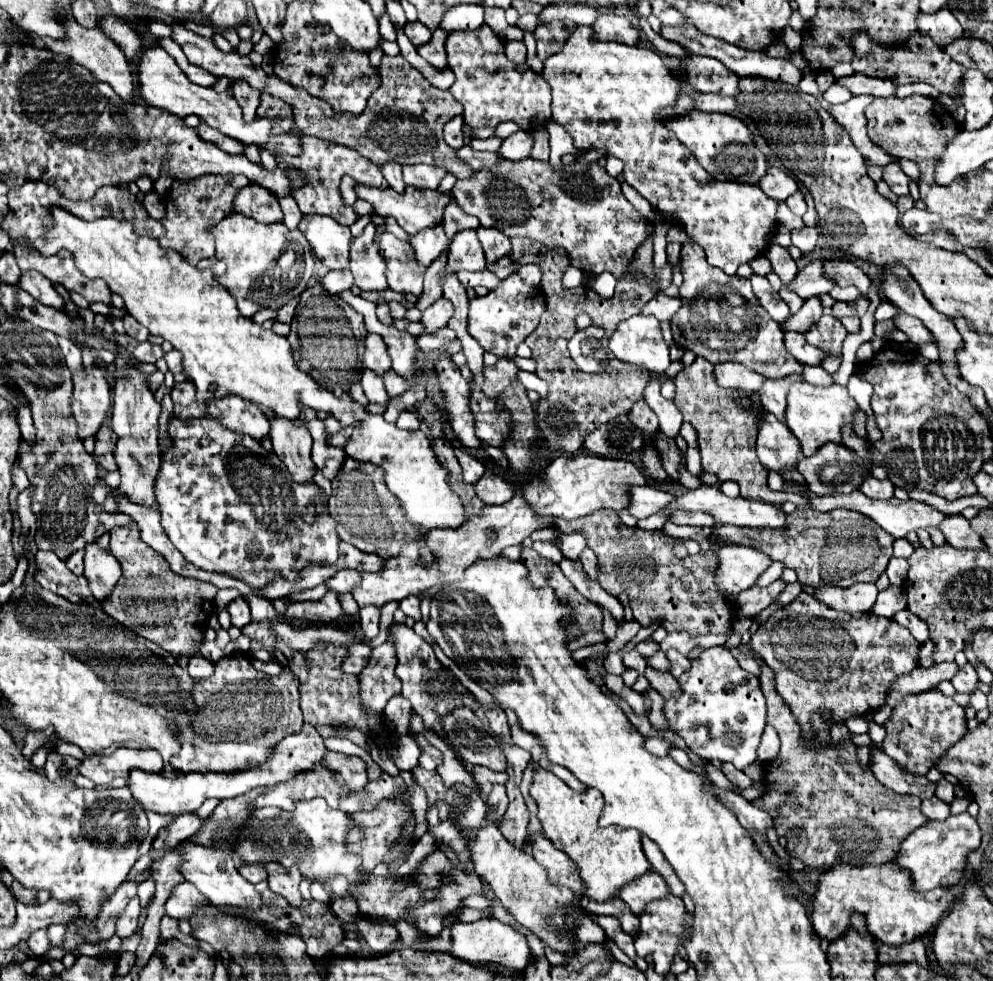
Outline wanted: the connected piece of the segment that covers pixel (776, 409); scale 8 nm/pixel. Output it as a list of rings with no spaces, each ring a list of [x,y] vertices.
[[[788,376],[784,380],[766,380],[764,386],[758,390],[760,398],[764,400],[764,408],[782,422],[784,422],[784,412],[786,412],[788,390],[790,390],[792,382],[796,382],[796,380],[800,380],[800,376]]]

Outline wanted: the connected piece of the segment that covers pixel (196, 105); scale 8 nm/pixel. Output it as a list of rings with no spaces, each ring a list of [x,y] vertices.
[[[160,46],[156,48],[148,48],[144,52],[144,56],[140,58],[138,64],[138,74],[140,74],[140,92],[146,100],[146,104],[156,106],[156,108],[164,108],[180,118],[188,116],[188,114],[196,114],[202,122],[206,122],[208,126],[220,130],[226,136],[232,136],[244,144],[256,144],[260,148],[266,148],[268,152],[274,154],[288,154],[288,156],[300,156],[302,154],[302,146],[300,146],[300,132],[298,130],[290,130],[284,134],[272,134],[272,128],[280,124],[280,118],[260,118],[256,116],[254,120],[246,122],[240,104],[236,102],[234,94],[226,92],[214,92],[212,88],[204,88],[198,86],[194,82],[188,80],[188,76],[178,68],[178,64],[174,62],[172,56],[168,56],[168,52]]]

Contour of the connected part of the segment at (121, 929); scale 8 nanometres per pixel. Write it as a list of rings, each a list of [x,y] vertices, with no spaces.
[[[134,896],[134,898],[128,902],[126,910],[118,916],[116,934],[118,934],[120,938],[132,936],[132,934],[136,932],[136,928],[138,928],[138,918],[140,918],[140,898]]]

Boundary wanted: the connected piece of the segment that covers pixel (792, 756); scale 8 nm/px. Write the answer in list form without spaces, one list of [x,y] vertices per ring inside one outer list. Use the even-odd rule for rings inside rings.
[[[748,646],[740,648],[752,654],[762,666],[760,686],[768,704],[768,724],[776,728],[782,740],[778,758],[766,762],[764,766],[766,778],[774,782],[774,788],[768,790],[762,798],[754,800],[754,804],[770,812],[772,818],[778,816],[774,826],[778,836],[788,840],[788,854],[802,860],[810,868],[894,862],[904,838],[928,822],[920,810],[920,800],[916,796],[888,792],[888,788],[876,780],[870,762],[862,770],[856,754],[858,746],[852,742],[826,752],[810,752],[800,748],[800,728],[796,728],[796,720],[792,720],[792,714],[788,708],[784,708],[784,700],[776,696],[772,670]],[[792,826],[800,828],[798,838],[788,834]]]

